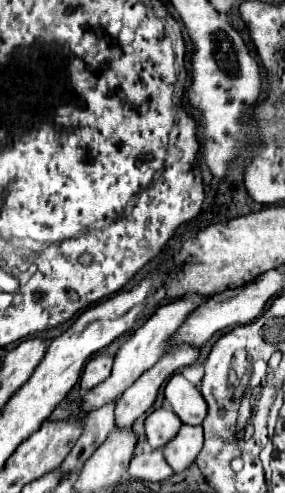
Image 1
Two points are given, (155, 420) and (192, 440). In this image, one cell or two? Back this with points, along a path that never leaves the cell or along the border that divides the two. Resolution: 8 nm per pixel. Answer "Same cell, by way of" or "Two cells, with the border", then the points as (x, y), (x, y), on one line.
Two cells, with the border (163, 449), (180, 431), (180, 426), (183, 423)

